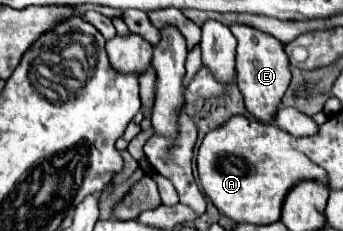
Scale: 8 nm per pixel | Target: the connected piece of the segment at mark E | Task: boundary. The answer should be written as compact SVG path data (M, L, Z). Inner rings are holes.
M238 22L230 26L232 34L238 40L236 48L236 84L244 96L244 104L248 112L260 122L268 122L274 118L278 104L290 84L290 66L284 52L284 44L274 40L274 36L254 30L250 26L240 26Z

